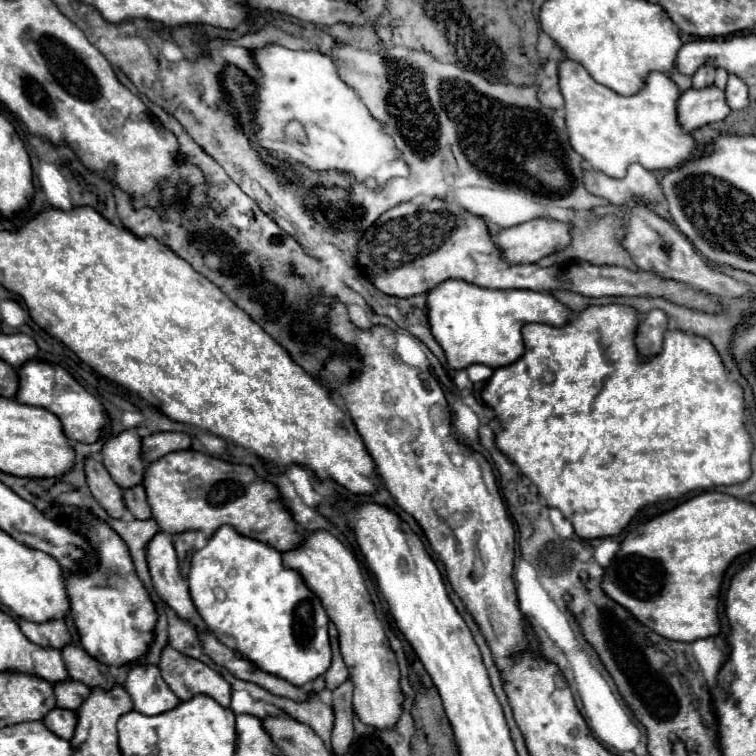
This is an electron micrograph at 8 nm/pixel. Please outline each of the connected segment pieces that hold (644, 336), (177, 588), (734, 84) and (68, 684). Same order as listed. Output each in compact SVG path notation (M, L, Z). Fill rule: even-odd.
M651 310L645 322L637 328L635 344L643 356L655 356L661 350L663 334L667 330L667 314L661 310Z
M157 532L147 544L147 564L153 578L155 592L185 620L191 620L195 606L189 596L189 588L179 574L175 548L171 536Z
M729 74L729 80L727 80L727 106L731 110L743 110L749 106L747 84L733 74Z
M71 678L55 684L53 692L57 698L57 706L67 708L67 710L77 710L81 706L81 702L89 696L89 688L83 682L71 680Z

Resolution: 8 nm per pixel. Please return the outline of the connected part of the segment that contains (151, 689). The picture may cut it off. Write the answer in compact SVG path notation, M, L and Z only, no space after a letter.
M155 664L131 666L123 686L129 692L135 710L141 714L153 716L157 712L167 712L173 704L179 704L179 698L165 684Z

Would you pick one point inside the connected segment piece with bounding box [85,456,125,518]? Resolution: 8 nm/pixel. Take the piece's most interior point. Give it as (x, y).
(105, 491)

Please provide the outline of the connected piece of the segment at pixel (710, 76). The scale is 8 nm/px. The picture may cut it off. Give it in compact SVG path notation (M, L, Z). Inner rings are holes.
M705 64L705 66L701 66L693 74L693 88L705 88L705 86L713 84L713 80L715 80L715 68L709 66L709 64Z

